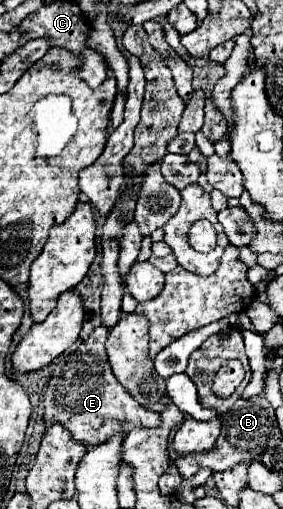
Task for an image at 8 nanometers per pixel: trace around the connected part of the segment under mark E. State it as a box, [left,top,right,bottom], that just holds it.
[45,324,159,446]

